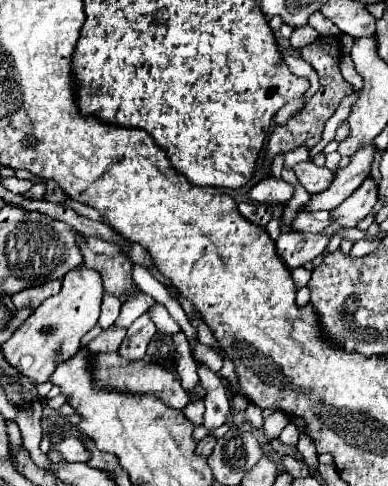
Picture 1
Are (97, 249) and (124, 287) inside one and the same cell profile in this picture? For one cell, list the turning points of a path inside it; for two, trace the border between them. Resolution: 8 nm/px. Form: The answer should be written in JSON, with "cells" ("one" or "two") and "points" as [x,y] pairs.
{"cells":"one","points":[[113,252]]}

